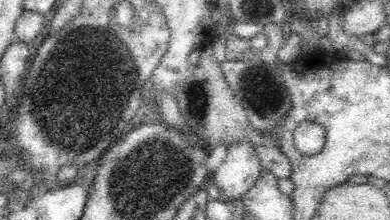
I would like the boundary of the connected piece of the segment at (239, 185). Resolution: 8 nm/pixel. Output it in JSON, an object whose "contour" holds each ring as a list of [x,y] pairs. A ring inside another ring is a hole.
{"contour":[[[249,142],[230,146],[227,157],[220,164],[214,172],[213,182],[227,201],[242,198],[263,171],[256,151]]]}

